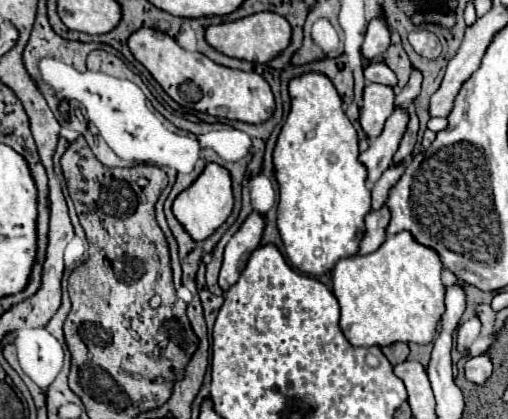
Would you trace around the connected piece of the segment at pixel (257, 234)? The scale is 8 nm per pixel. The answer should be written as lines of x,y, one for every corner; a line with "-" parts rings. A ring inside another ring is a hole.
252,212
246,218
246,222
240,226
240,230
226,244
224,262
222,262
220,278
218,278
218,284
220,284
220,288
224,292
230,286
234,286
234,282
238,282
248,256
260,244
262,230
264,230
264,218
260,214
256,214
256,212

